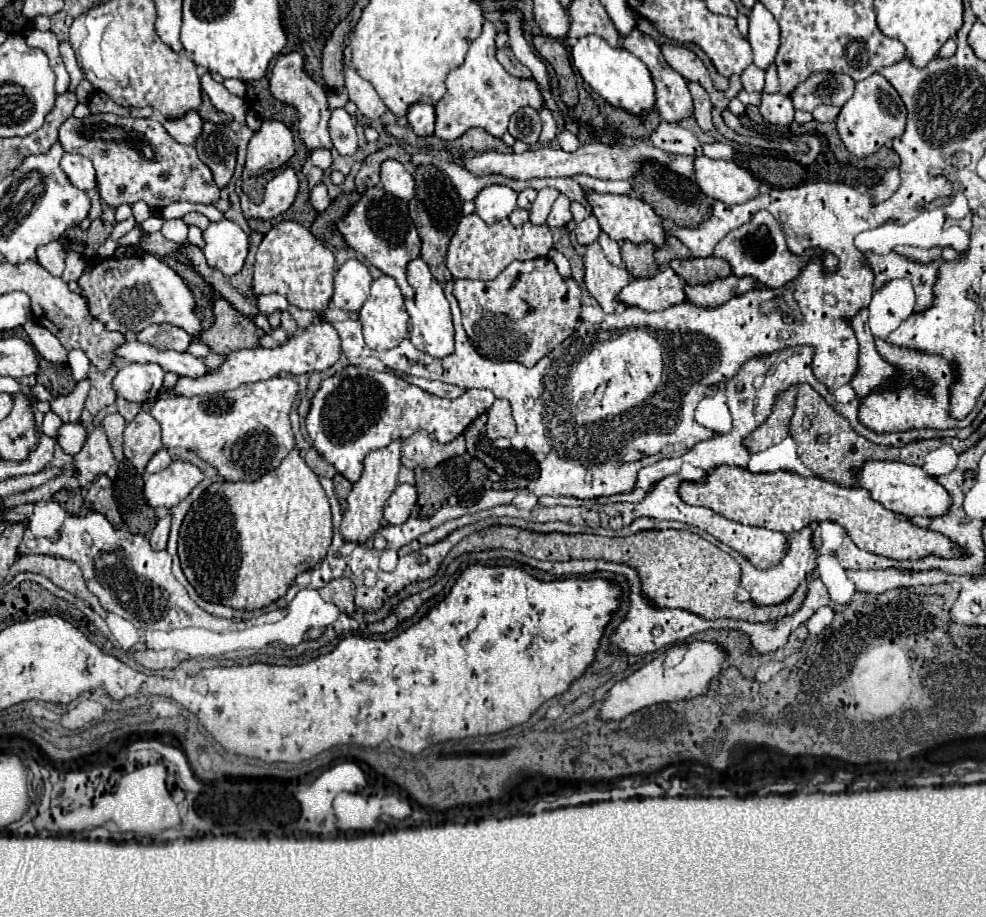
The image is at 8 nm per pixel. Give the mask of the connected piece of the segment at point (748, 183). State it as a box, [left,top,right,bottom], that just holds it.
[694,156,760,204]

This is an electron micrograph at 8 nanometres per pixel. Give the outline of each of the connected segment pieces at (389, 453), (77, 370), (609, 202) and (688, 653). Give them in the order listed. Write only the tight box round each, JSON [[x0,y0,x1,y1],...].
[[340,438,402,542],[68,350,90,380],[586,192,664,246],[600,640,728,720]]

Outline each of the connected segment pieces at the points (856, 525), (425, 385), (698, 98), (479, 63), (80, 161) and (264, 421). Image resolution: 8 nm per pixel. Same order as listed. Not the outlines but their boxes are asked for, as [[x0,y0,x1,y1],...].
[[680,466,962,560],[400,374,464,398],[688,82,726,142],[434,22,542,140],[60,154,98,192],[150,376,300,480]]

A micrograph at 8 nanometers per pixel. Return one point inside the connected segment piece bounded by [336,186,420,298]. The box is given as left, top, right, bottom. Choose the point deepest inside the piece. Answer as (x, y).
(378, 226)

